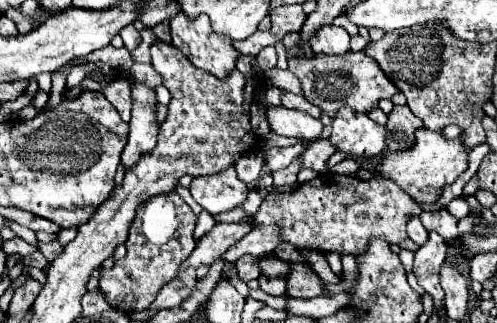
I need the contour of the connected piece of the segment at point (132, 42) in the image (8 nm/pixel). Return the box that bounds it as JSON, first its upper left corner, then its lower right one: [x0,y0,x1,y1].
[120,25,140,51]

